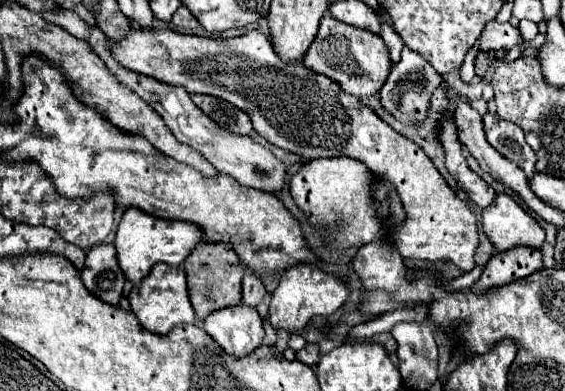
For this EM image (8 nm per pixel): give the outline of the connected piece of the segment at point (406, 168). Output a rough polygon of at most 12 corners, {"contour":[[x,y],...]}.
{"contour":[[133,29],[131,71],[245,111],[269,143],[353,157],[405,209],[403,257],[475,267],[431,159],[261,31]]}

